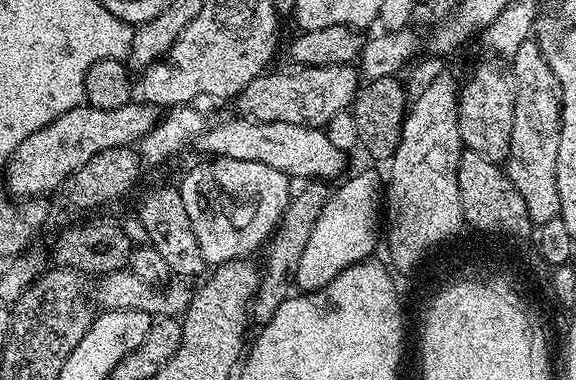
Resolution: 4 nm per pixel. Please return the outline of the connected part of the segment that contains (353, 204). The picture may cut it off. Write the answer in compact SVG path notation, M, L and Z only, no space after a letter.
M366 169L355 177L347 176L341 182L338 190L331 192L326 199L326 205L320 211L316 223L312 227L312 235L308 235L308 247L304 247L304 255L300 255L300 263L296 267L292 281L299 290L309 291L327 285L332 279L350 265L367 260L374 249L374 244L380 241L380 202L384 197L384 181L378 178L374 169Z

